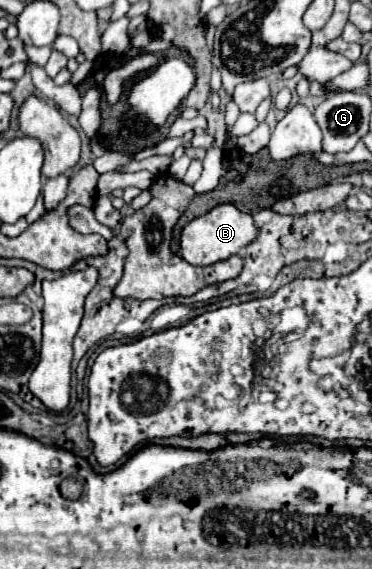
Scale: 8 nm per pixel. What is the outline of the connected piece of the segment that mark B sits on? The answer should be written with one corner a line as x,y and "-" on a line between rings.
230,203
218,205
212,211
204,213
202,217
190,221
184,231
182,231
182,239
180,239
180,247
182,247
182,257
190,263
190,265
214,265
218,261
224,261
232,255
236,255
242,247
246,247
248,243
252,243
258,237
258,227
254,225
252,215
242,213
240,209
236,209

